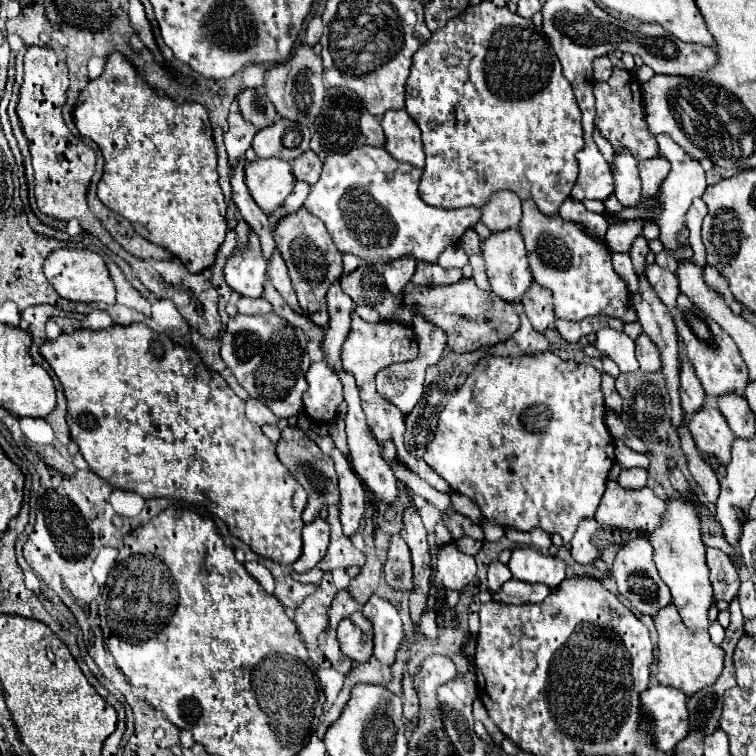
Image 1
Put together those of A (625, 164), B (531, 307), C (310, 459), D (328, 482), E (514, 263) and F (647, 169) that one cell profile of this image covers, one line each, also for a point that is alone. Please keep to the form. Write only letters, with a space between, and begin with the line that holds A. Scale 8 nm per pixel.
A
B
C D
E
F

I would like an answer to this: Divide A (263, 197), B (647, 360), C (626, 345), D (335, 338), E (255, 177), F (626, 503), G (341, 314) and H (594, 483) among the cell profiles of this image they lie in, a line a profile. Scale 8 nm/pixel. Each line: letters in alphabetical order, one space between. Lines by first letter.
A E
B
C
D G
F
H

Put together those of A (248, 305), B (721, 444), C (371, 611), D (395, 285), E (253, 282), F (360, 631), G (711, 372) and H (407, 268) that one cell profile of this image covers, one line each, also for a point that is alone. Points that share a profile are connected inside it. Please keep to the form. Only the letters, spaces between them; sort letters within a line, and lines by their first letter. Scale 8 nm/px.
A
B
C
D H
E
F
G

